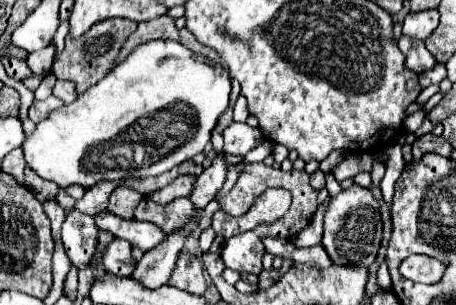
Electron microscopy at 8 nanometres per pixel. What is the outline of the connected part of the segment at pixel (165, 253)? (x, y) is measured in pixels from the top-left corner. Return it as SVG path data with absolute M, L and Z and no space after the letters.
M196 211L196 219L192 219L192 223L188 223L188 227L184 227L184 231L170 233L164 243L146 251L144 257L140 259L140 263L136 265L132 279L142 283L146 289L158 289L158 287L166 285L174 271L174 265L176 265L176 253L182 251L186 237L198 227L200 215L202 215L202 211Z

